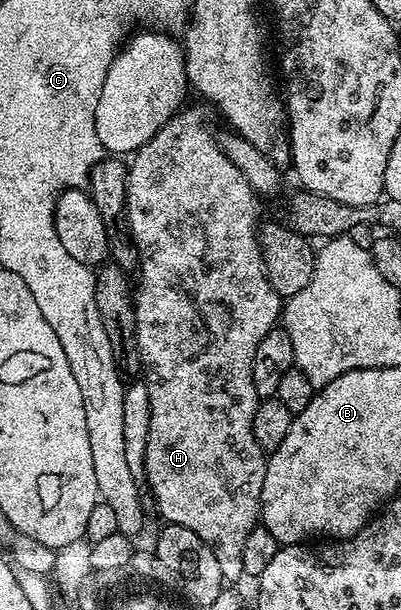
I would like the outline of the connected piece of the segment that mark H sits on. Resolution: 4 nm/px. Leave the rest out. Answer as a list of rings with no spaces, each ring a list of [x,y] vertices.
[[[187,105],[172,115],[164,125],[144,144],[135,150],[128,162],[126,172],[126,219],[130,225],[130,237],[138,250],[138,269],[136,271],[136,289],[134,291],[134,311],[136,312],[136,337],[138,339],[138,361],[141,373],[148,388],[148,396],[152,400],[152,428],[148,428],[148,448],[146,449],[146,480],[150,486],[150,494],[162,513],[163,523],[175,522],[184,524],[184,528],[192,528],[212,552],[216,552],[216,561],[220,564],[220,572],[227,583],[234,584],[237,578],[243,577],[244,539],[254,526],[259,525],[262,513],[262,489],[266,475],[267,455],[262,453],[260,444],[256,444],[256,436],[252,436],[252,416],[256,416],[256,408],[260,401],[256,392],[256,384],[252,384],[252,360],[256,356],[256,347],[260,340],[268,336],[268,332],[279,325],[280,315],[284,309],[284,299],[272,288],[266,275],[266,265],[262,263],[262,246],[258,242],[257,229],[258,202],[260,195],[248,184],[244,172],[228,160],[222,151],[222,143],[210,131],[210,122],[206,114],[198,106]]]

